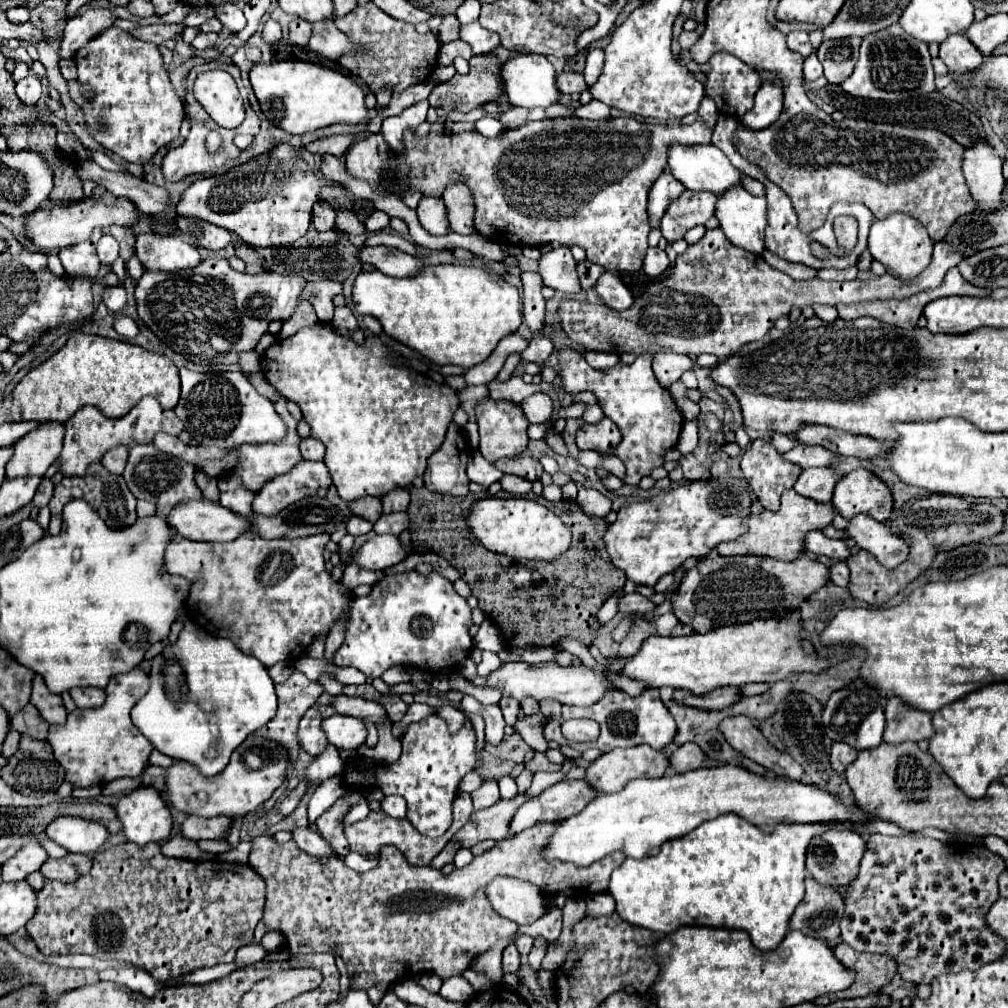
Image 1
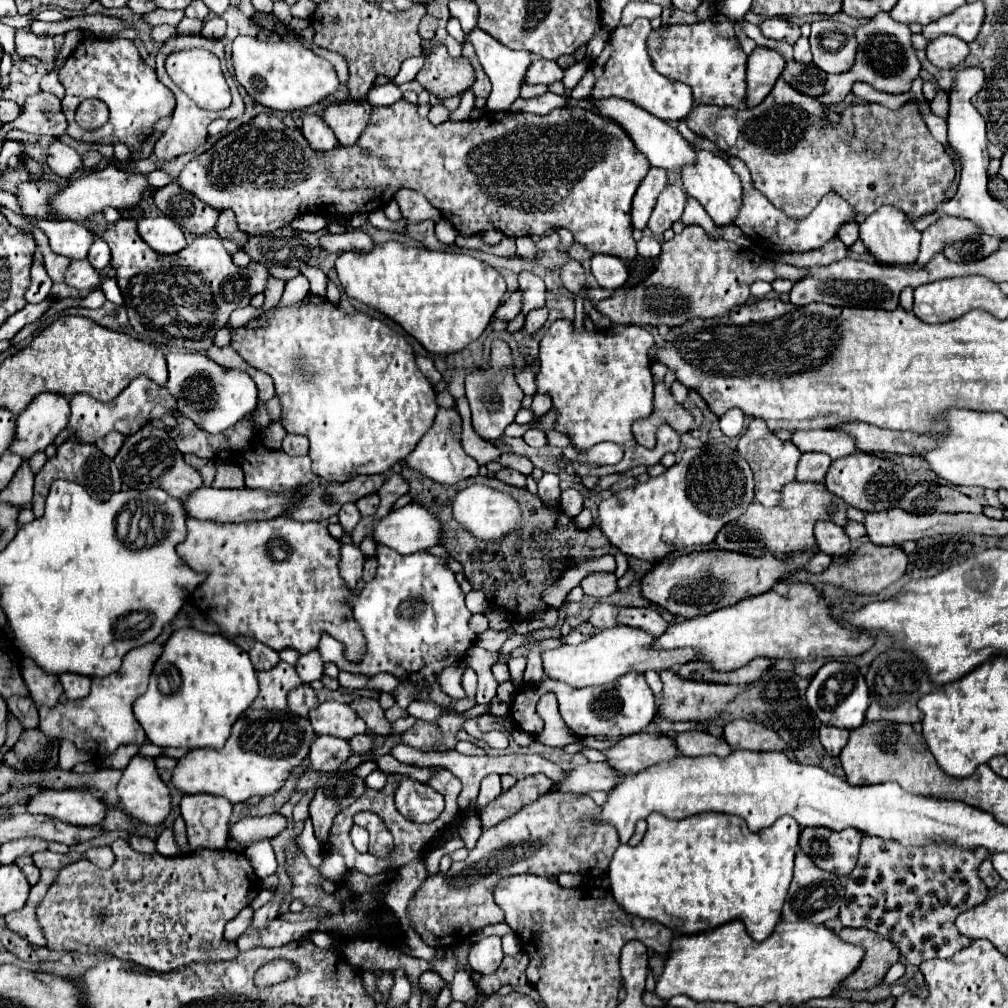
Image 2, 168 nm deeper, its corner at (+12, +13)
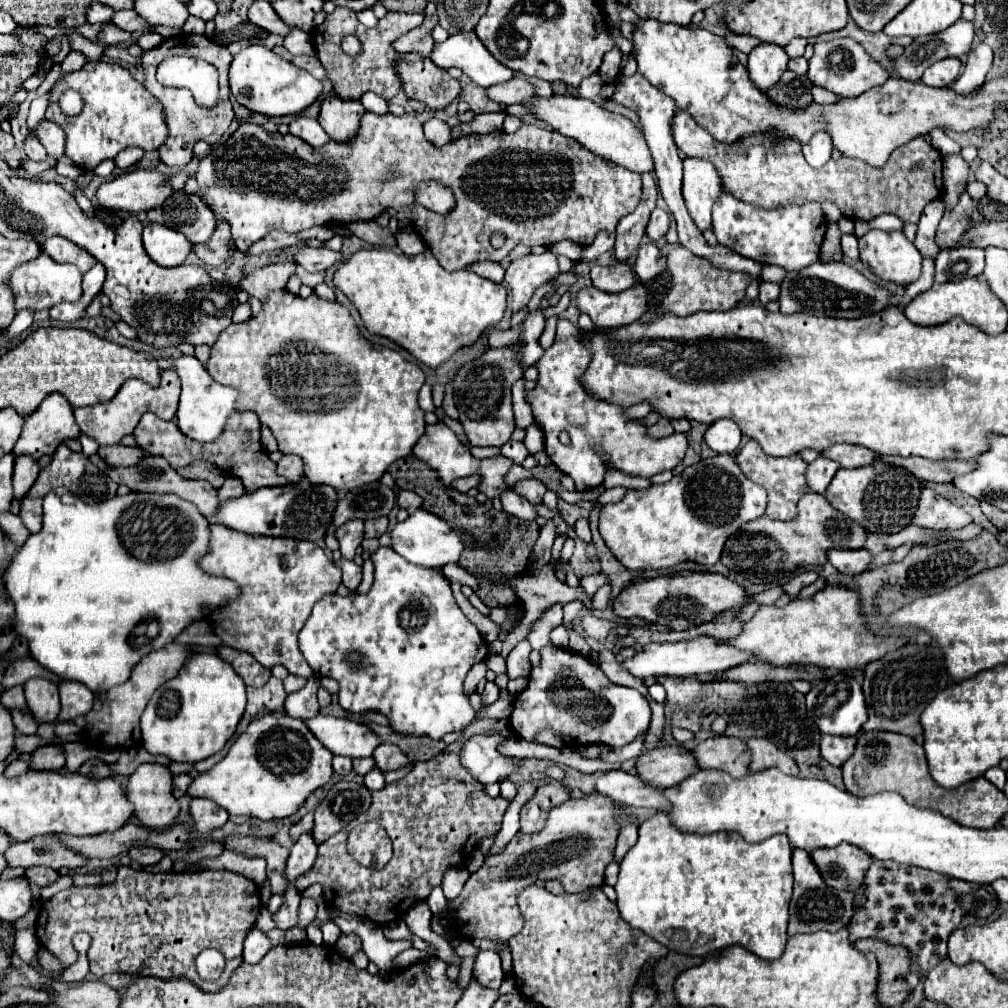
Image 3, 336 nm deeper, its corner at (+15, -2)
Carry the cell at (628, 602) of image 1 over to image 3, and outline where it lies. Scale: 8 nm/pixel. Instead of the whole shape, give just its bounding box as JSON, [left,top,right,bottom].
[500,565,594,658]

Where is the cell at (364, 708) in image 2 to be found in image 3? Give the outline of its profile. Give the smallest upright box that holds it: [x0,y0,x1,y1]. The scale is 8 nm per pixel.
[374,741,410,773]

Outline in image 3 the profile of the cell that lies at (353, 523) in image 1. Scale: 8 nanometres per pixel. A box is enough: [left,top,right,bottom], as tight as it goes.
[336,519,364,559]

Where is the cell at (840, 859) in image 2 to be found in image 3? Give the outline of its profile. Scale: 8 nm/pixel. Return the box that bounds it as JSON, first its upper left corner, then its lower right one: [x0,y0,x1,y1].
[812,843,872,891]

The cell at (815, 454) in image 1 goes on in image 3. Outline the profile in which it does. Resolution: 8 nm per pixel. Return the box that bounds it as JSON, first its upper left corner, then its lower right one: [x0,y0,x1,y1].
[820,443,876,467]

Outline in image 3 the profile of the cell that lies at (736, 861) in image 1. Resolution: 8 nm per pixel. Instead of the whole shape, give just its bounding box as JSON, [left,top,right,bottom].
[616,813,792,959]

